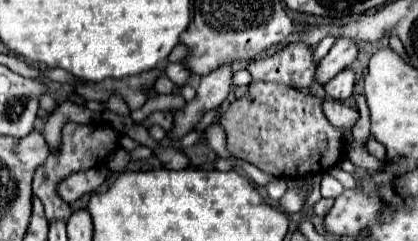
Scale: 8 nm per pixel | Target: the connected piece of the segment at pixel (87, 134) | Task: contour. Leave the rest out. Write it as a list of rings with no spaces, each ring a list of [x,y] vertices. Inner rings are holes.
[[[66,123],[62,127],[62,141],[58,145],[58,153],[52,153],[46,159],[46,163],[40,169],[36,169],[36,175],[32,181],[32,191],[34,191],[34,195],[38,193],[40,201],[44,203],[48,221],[68,219],[72,215],[72,207],[68,203],[64,203],[56,193],[56,185],[60,183],[60,179],[64,179],[76,171],[92,169],[94,165],[102,163],[116,149],[118,149],[118,137],[110,127],[92,127],[92,125],[78,125],[78,123]]]

